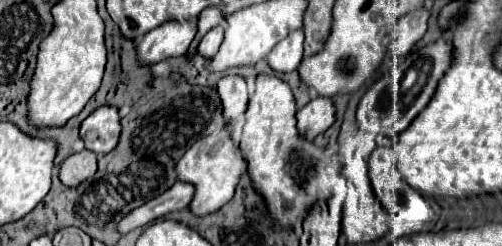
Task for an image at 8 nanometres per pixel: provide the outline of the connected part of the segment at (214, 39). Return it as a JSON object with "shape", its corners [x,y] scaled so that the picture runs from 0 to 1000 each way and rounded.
{"shape":[[[432,106],[432,114],[420,114],[396,171],[396,211],[408,228],[408,236],[424,236],[424,220],[432,220],[436,187],[440,187],[440,154],[448,146],[444,138],[448,114],[444,106]]]}

